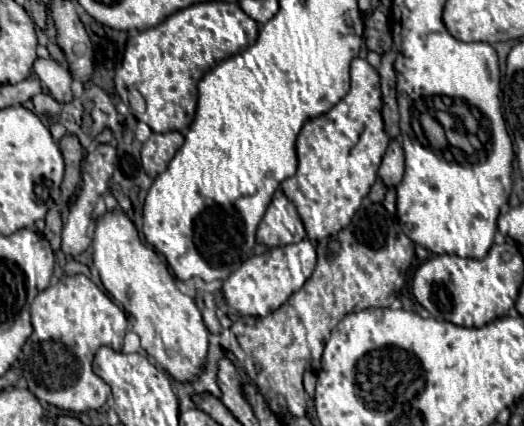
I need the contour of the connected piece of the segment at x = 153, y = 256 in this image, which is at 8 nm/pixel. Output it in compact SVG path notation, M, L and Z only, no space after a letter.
M108 210L96 220L92 246L92 260L106 292L116 302L122 302L126 318L132 330L140 336L140 344L148 356L152 356L176 380L194 380L204 366L210 332L202 322L198 306L188 294L178 290L156 250L150 246L146 248L140 242L134 222L122 210Z

